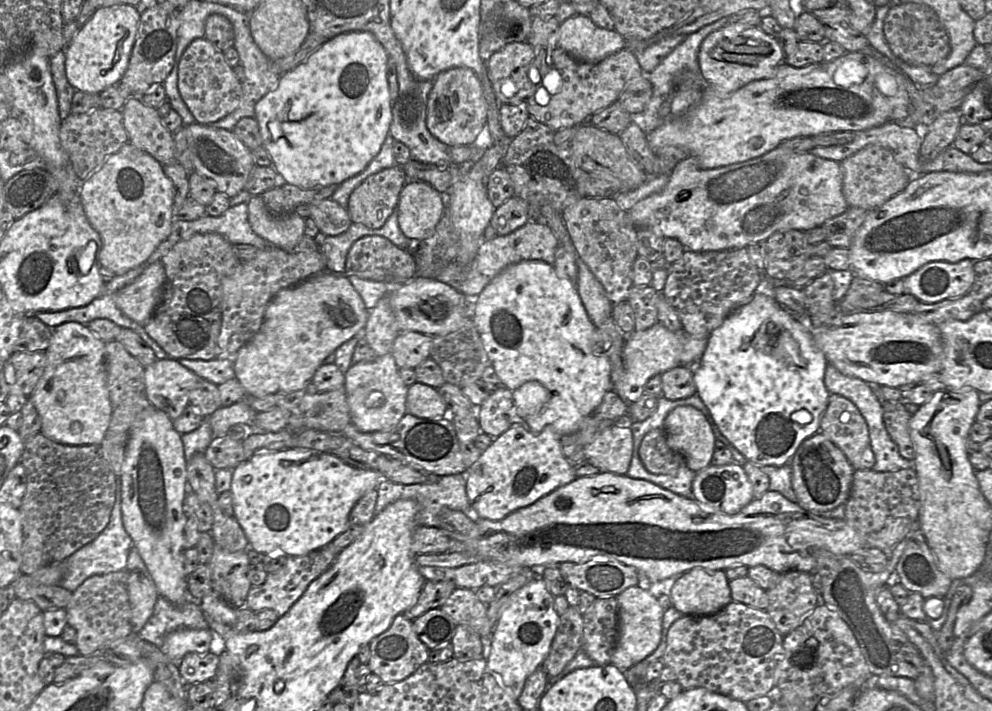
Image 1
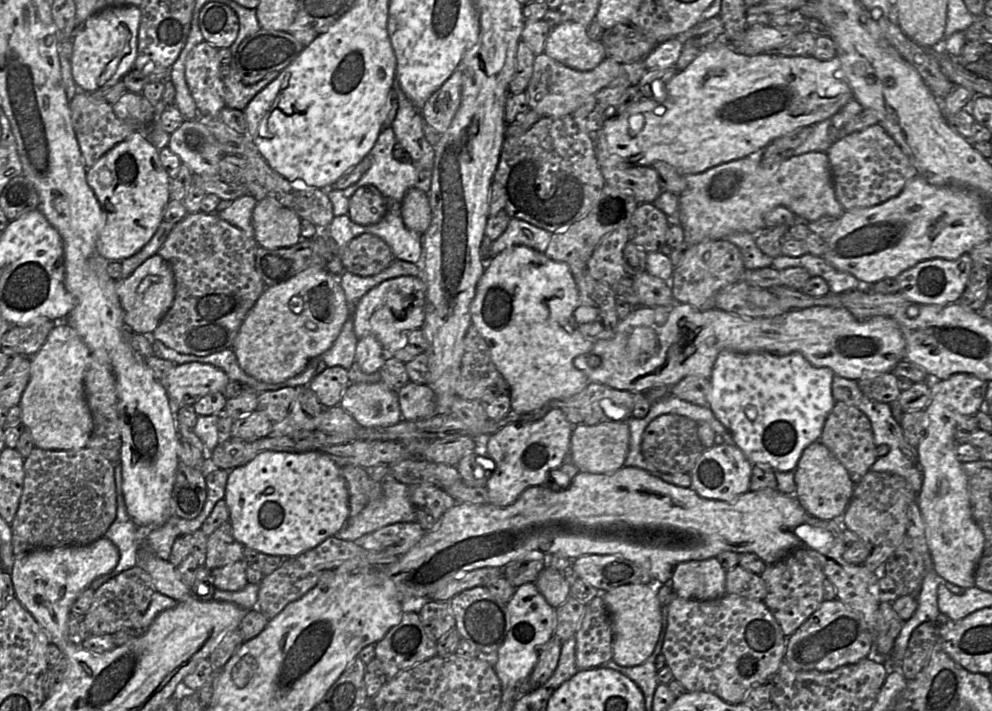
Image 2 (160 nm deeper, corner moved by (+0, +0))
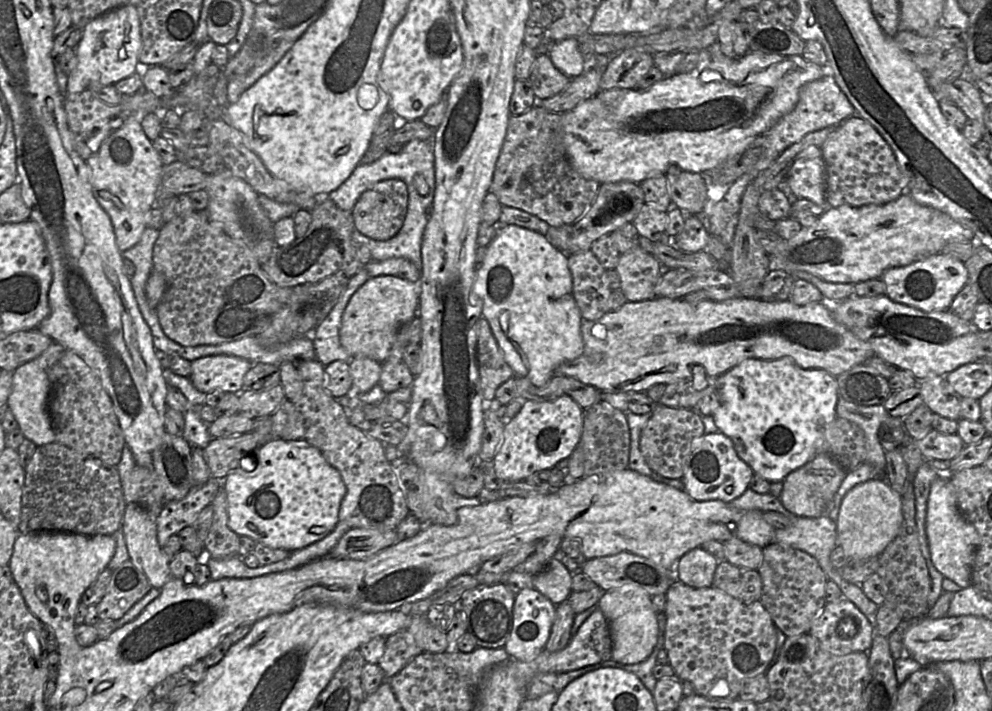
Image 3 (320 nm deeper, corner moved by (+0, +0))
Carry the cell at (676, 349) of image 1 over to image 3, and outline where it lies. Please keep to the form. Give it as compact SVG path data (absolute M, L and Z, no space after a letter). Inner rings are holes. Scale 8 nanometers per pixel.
M655 297L640 302L628 301L619 310L609 312L598 320L582 318L581 333L583 353L572 361L561 363L554 375L576 378L601 392L646 392L656 383L668 384L691 376L695 367L702 367L710 376L720 376L750 358L790 358L804 369L823 369L837 377L874 356L868 343L834 318L826 302L797 305L790 300L768 302L760 298L730 298L723 301L703 299L698 303L690 303L684 299ZM596 353L602 354L598 362L593 360Z

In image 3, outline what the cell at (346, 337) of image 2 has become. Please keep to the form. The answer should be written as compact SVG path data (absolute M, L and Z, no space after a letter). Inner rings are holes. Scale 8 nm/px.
M364 268L355 276L349 278L347 288L336 305L311 333L316 359L324 366L335 360L350 363L351 356L340 342L339 331L342 315L352 295L369 279L370 276Z

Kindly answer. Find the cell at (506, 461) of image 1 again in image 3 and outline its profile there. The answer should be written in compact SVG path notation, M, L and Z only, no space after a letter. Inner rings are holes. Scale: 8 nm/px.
M562 395L552 401L544 401L544 402L536 402L532 400L527 400L525 404L522 406L520 411L514 416L512 419L507 420L505 423L502 441L493 457L494 462L494 469L496 475L504 480L504 481L524 481L528 476L535 473L536 471L552 468L556 466L556 464L564 459L569 458L577 447L580 441L581 433L582 433L582 426L583 426L583 409L575 402L570 396Z

